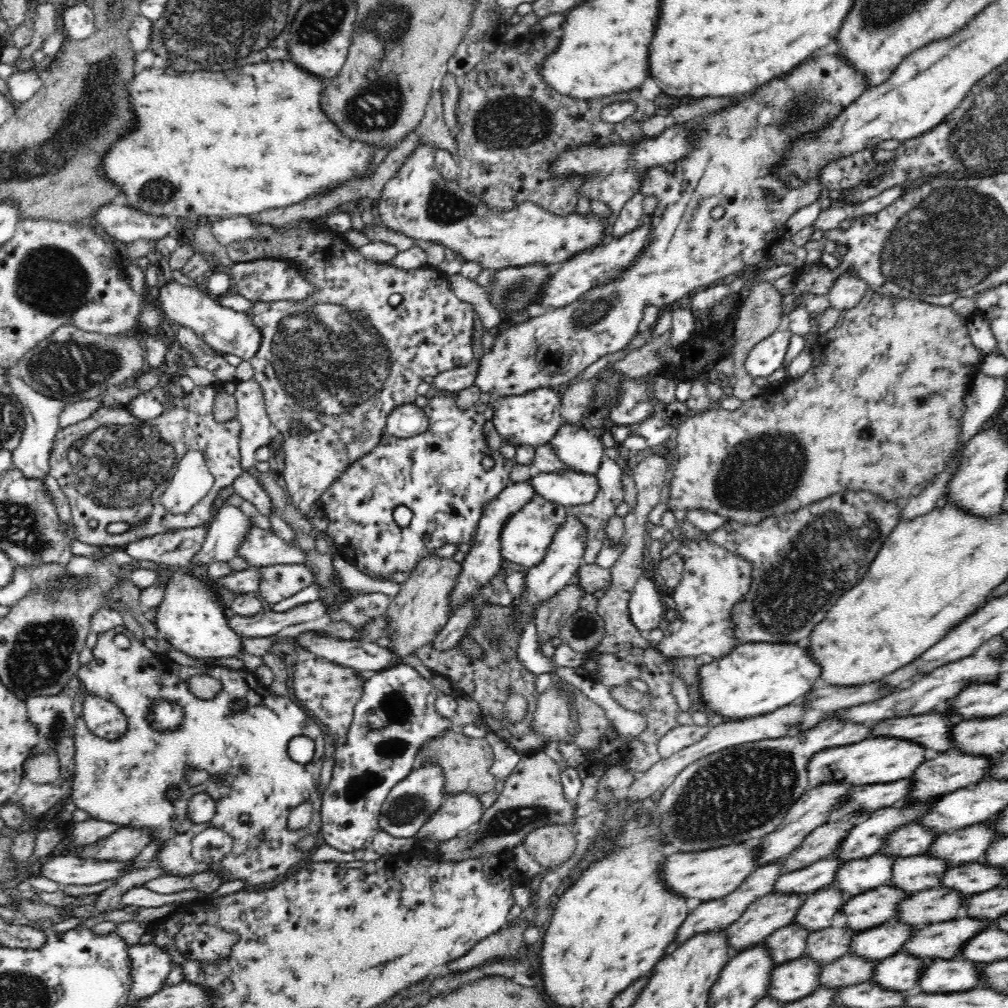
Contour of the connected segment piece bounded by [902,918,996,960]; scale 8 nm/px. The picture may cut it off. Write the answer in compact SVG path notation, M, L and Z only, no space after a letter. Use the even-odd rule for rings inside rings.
M958 918L950 922L934 923L924 930L920 928L920 932L916 932L916 936L912 936L902 950L932 960L952 960L962 954L962 946L966 946L974 936L990 926L996 926L996 922L980 918Z

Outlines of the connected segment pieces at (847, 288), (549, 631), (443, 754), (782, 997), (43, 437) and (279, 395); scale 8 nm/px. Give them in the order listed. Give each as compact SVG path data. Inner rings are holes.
M847 273L834 283L827 297L832 308L846 312L846 310L856 308L868 290L868 285L862 282L862 279L856 279Z
M567 584L562 590L552 595L548 602L535 608L538 642L542 637L552 638L559 634L563 621L578 611L582 598L587 596L582 585Z
M448 730L444 736L434 738L432 742L427 744L417 757L414 768L422 763L432 762L432 760L437 760L440 763L444 779L446 779L446 786L444 787L446 787L446 793L450 795L462 791L472 791L482 795L496 786L496 776L490 772L494 762L496 762L496 756L494 756L490 744L484 738L473 739Z
M810 955L788 961L770 974L768 995L784 1005L802 1000L820 987L820 974L826 965Z
M9 373L8 383L23 406L24 430L18 446L11 452L11 469L20 470L28 480L40 480L44 483L50 475L50 452L59 428L59 416L66 402L48 398L32 390L22 379Z
M296 222L294 227L289 227L289 224L286 227L278 227L277 234L271 237L270 241L244 240L232 242L226 247L228 256L236 263L268 257L296 263L303 270L307 280L318 286L318 292L314 296L306 298L306 300L300 300L300 302L257 301L257 305L250 311L250 315L254 317L256 327L260 327L263 335L263 344L259 352L250 360L254 370L253 379L261 386L265 407L275 431L281 434L281 454L283 454L284 459L284 471L280 480L286 491L290 492L292 504L296 505L296 508L306 515L306 512L312 506L312 502L320 498L321 494L326 491L326 488L332 486L334 480L338 480L337 476L340 476L350 463L369 453L379 443L380 435L384 433L389 412L392 412L397 406L414 403L419 395L416 388L418 388L420 382L424 382L426 376L435 377L441 372L467 365L474 359L474 352L472 352L471 346L474 309L471 304L460 300L453 293L447 276L438 271L437 268L424 266L406 271L400 268L386 267L384 264L377 264L376 261L364 258L362 254L358 253L358 250L348 246L346 242L337 237L336 233L332 231L324 232L322 229L312 229L308 222ZM392 294L400 294L401 302L397 306L392 306L388 302Z

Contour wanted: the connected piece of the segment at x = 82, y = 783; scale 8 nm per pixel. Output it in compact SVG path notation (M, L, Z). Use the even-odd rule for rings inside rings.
M110 629L108 632L104 633L97 633L96 644L94 645L94 648L91 648L92 660L86 664L80 664L76 675L80 681L82 681L83 688L87 691L87 693L110 700L115 706L121 708L123 714L127 717L127 724L130 728L126 730L126 733L118 742L109 742L99 736L96 736L87 728L87 726L75 726L73 744L76 752L75 769L71 782L71 802L74 802L80 810L86 810L86 812L89 812L90 819L119 824L126 827L142 828L143 830L153 830L153 832L156 833L154 840L158 838L165 838L168 840L165 847L163 847L163 849L156 855L156 861L160 866L162 866L162 868L165 869L165 874L188 876L193 875L194 873L199 873L200 871L207 871L210 868L210 870L220 873L222 877L226 877L226 880L240 880L240 878L243 878L249 882L249 885L252 886L255 884L270 882L271 880L274 880L274 878L280 878L282 874L286 874L291 866L300 862L300 860L302 860L302 858L304 858L307 854L307 852L299 853L296 851L296 849L294 849L294 844L307 834L316 834L316 831L321 831L320 807L322 794L316 794L316 782L320 776L320 769L326 759L324 754L324 738L322 737L322 730L320 730L318 722L314 719L314 717L310 717L301 706L298 706L297 702L293 698L274 697L274 695L270 693L268 687L262 687L258 683L256 676L251 671L243 669L233 670L230 667L221 667L218 665L183 666L173 662L166 654L152 653L152 651L150 651L142 641L138 641L131 635L129 636L130 646L127 648L118 647L116 642L114 642L116 635L117 633L114 629ZM196 675L211 676L212 678L220 681L222 689L220 689L220 692L218 692L212 700L201 700L188 692L188 685L186 685L186 681L191 676ZM241 701L244 703L242 710L240 707L235 706ZM295 736L308 736L308 738L311 738L315 742L315 754L311 762L308 762L307 764L299 764L298 762L294 762L294 760L290 759L290 756L288 755L288 743ZM242 764L244 764L244 766L248 766L248 772L246 772L246 774L240 772L239 766L242 766ZM187 766L200 768L200 770L206 770L209 774L208 780L205 780L202 784L198 784L198 786L188 786L183 781L184 768ZM170 788L177 788L178 795L176 798L172 799L172 797L168 795L168 790L170 790ZM200 793L206 793L215 804L214 819L211 822L208 822L208 824L194 824L194 822L192 822L192 820L188 817L188 802L192 800L192 796L194 796L194 794ZM304 802L310 802L310 804L312 804L312 817L310 818L310 822L308 822L308 826L300 828L299 830L298 828L294 830L294 828L290 828L290 826L288 826L288 814L290 814L296 806L300 806L300 804L304 804ZM208 828L220 829L223 832L228 833L233 838L233 850L230 854L222 858L218 864L204 863L192 856L192 839L196 836L196 834L202 833Z

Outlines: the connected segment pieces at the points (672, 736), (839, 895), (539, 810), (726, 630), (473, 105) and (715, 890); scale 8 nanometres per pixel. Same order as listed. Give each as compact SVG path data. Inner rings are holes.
M694 723L672 728L659 740L658 753L660 759L669 758L676 752L691 746L691 744L701 741L710 729L707 725L698 726Z
M834 886L816 891L804 900L798 916L794 918L794 923L802 925L812 932L831 927L832 920L836 918L836 914L842 913L844 904L851 897L850 894L844 893Z
M542 750L521 754L521 757L518 765L505 778L505 786L497 800L485 810L480 823L466 831L464 836L456 836L439 843L438 848L442 852L442 857L464 860L482 853L498 855L506 849L521 848L526 836L534 830L546 826L571 827L577 824L577 805L574 801L566 799L556 763Z
M697 531L675 554L683 560L683 572L678 586L674 587L671 602L681 626L655 648L670 659L688 655L708 659L730 654L741 644L736 637L732 608L740 604L752 588L754 563L712 541L704 531Z
M506 42L481 60L465 75L465 82L460 90L458 100L458 134L455 140L458 144L459 160L458 185L482 200L489 208L502 212L515 209L518 204L530 201L540 204L557 216L570 214L577 210L578 188L574 185L572 175L554 175L551 164L560 158L562 152L570 148L582 147L582 144L596 144L598 148L610 144L636 144L645 137L642 133L642 122L654 116L654 100L646 99L640 90L623 92L622 94L598 97L596 99L576 99L555 91L542 79L542 64L546 60L546 50L542 42L522 44L522 46L506 46ZM618 100L634 101L638 105L636 114L618 124L604 122L600 110L605 104Z
M744 841L742 844L728 844L720 848L710 848L706 852L678 852L672 854L664 868L666 882L676 890L678 895L686 898L700 898L702 901L713 901L724 898L742 886L742 882L759 866L760 841Z

